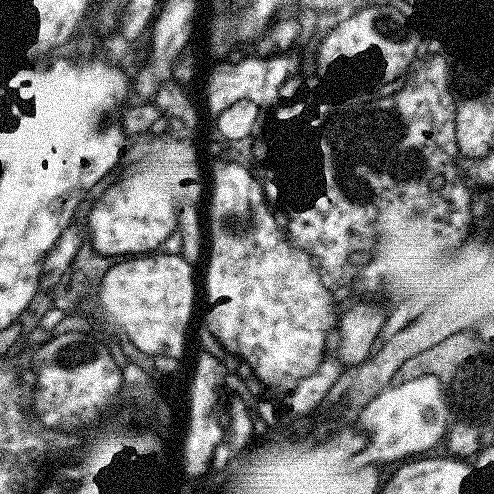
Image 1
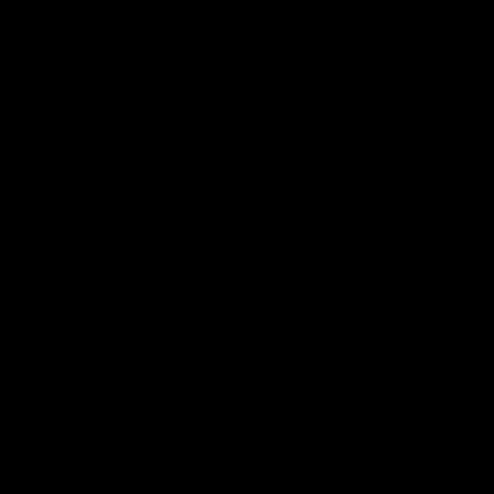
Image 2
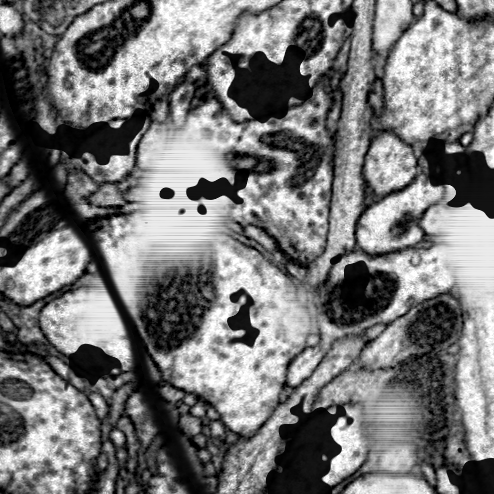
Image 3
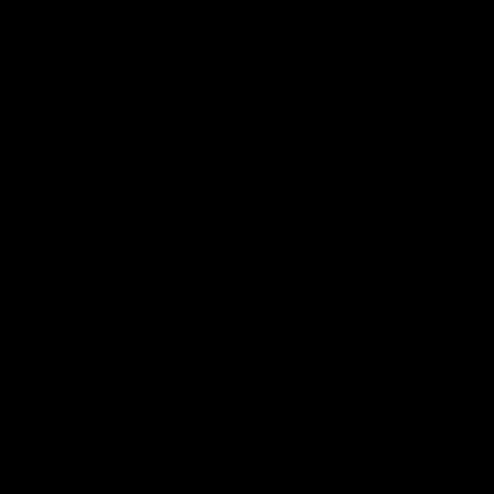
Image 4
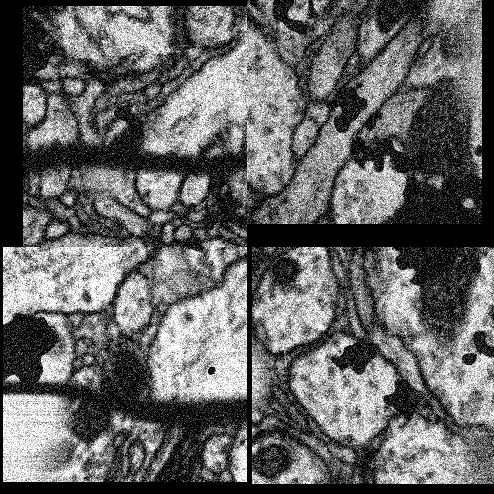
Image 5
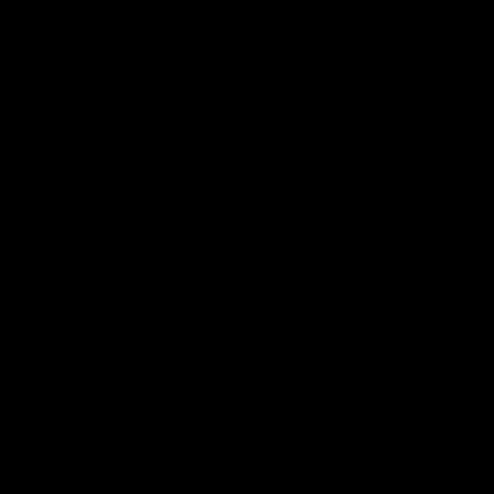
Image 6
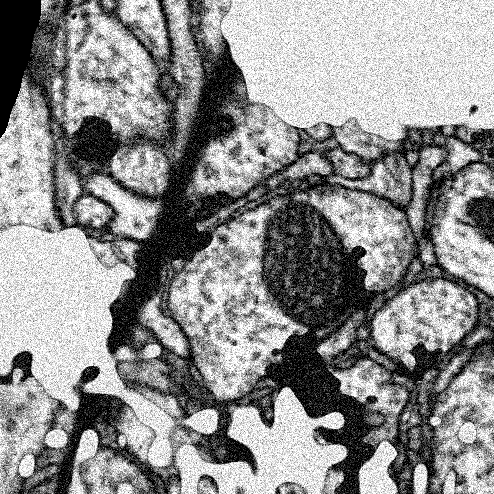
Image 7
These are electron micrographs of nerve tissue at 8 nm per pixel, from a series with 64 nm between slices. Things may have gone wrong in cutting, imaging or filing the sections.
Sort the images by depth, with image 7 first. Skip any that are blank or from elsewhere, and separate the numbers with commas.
7, 3, 5, 1

